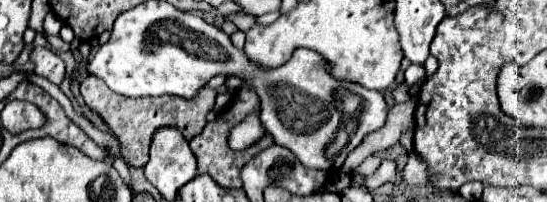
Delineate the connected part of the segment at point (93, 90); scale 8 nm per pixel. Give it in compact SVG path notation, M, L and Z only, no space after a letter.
M89 75L83 83L81 83L81 97L85 101L85 105L95 111L111 129L111 135L119 141L121 145L121 157L127 165L131 167L143 167L149 159L149 145L153 139L153 133L161 127L175 127L179 129L187 141L191 141L195 135L199 135L203 131L203 127L207 125L207 115L215 105L215 97L219 93L219 89L211 89L209 85L205 85L203 89L199 89L199 95L195 99L183 99L183 97L175 97L175 95L161 95L161 97L123 97L113 93L105 81L99 81L97 77Z

